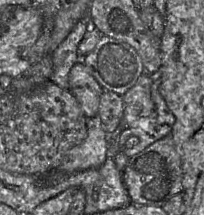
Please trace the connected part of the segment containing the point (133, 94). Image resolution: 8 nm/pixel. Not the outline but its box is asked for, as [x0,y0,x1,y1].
[122,73,155,127]

